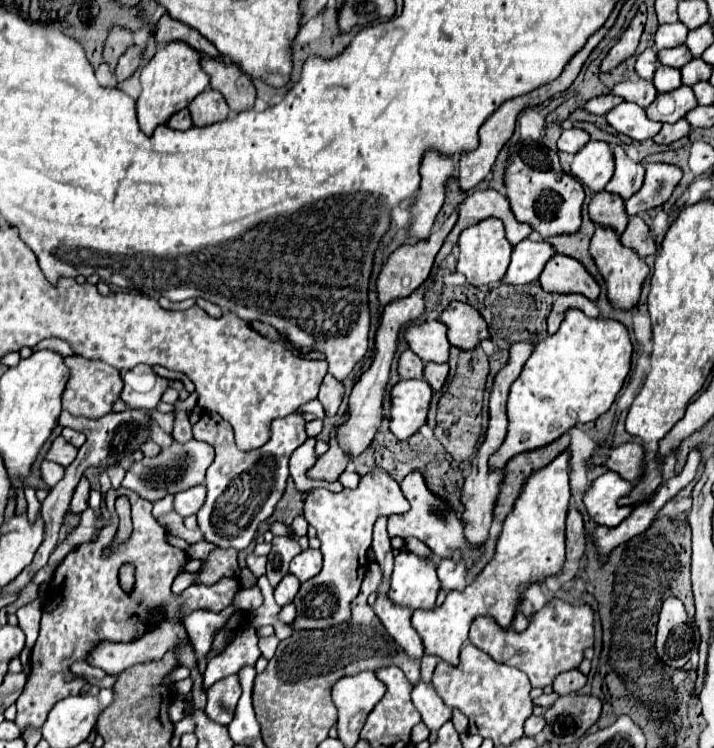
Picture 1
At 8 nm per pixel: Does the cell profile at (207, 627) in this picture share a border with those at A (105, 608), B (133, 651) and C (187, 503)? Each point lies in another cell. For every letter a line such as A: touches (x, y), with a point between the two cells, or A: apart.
A: touches (204, 609)
B: touches (193, 648)
C: apart

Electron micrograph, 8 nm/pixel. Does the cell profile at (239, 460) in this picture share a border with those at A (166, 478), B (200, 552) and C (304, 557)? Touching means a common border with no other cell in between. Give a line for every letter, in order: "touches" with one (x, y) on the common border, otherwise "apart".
A: touches (213, 458)
B: touches (211, 542)
C: apart

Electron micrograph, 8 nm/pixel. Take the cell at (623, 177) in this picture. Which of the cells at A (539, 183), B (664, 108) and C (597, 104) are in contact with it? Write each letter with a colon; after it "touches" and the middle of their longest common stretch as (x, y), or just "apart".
A: apart
B: apart
C: apart

